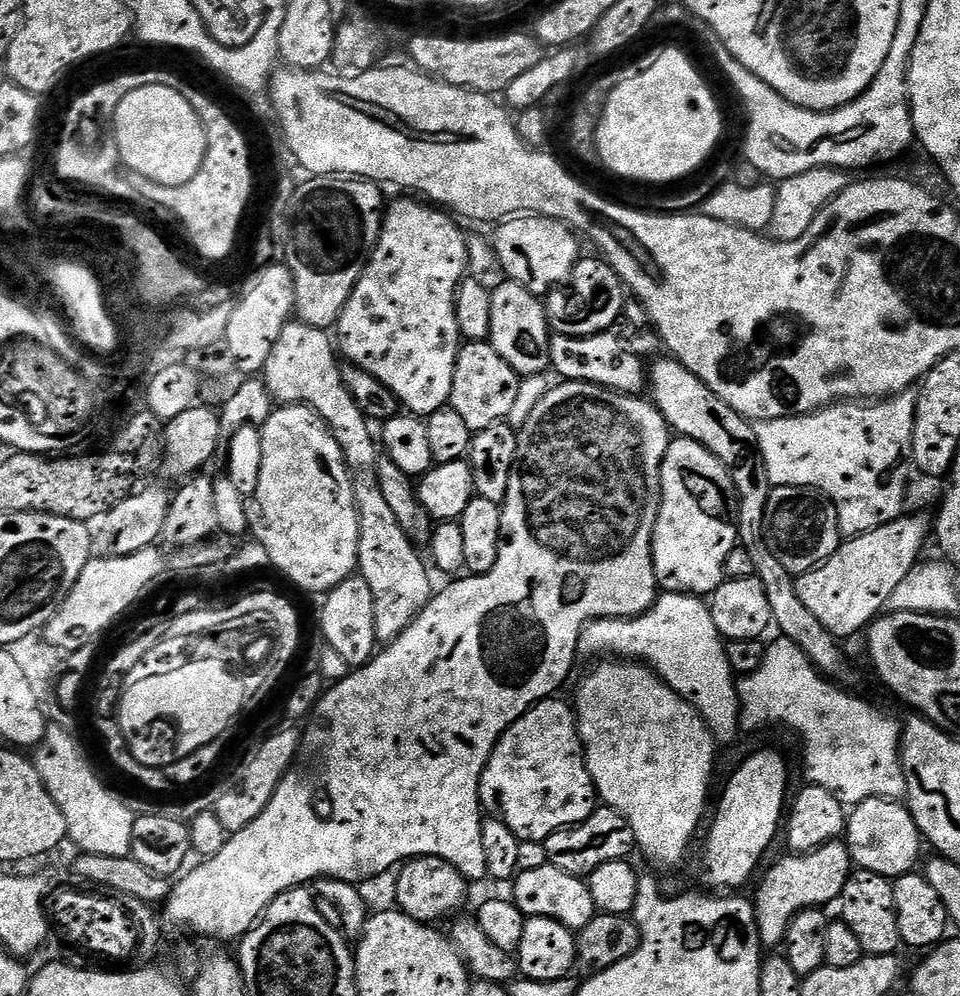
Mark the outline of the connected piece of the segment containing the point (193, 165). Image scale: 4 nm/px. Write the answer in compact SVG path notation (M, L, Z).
M170 83L142 86L122 98L116 111L114 147L119 159L137 177L162 186L182 186L198 174L206 158L208 139L199 114Z

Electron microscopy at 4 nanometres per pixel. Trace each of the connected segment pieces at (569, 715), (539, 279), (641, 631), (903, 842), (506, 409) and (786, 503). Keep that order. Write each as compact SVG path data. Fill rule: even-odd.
M549 698L543 700L541 704L536 704L522 718L518 718L504 732L504 736L496 743L496 749L490 754L487 766L484 767L484 773L480 779L480 802L485 813L491 814L495 819L506 822L510 830L521 840L539 840L543 842L550 834L554 834L563 828L573 828L580 824L586 818L590 818L592 811L598 807L598 793L592 784L592 776L588 773L588 761L584 758L584 743L580 740L580 730L576 722L576 713L573 705L568 704L561 698Z
M521 214L515 218L505 219L497 228L500 229L496 232L496 240L494 239L494 251L499 271L504 271L503 275L507 279L518 282L526 290L541 298L547 297L553 288L567 285L571 281L572 271L576 263L581 260L582 252L580 252L579 242L576 241L577 233L568 225L560 220L551 220L548 216Z
M664 592L657 595L651 608L646 609L640 616L622 620L594 620L591 624L585 624L578 652L581 657L600 655L600 658L639 658L646 662L647 667L668 687L683 696L700 713L717 745L736 744L736 735L742 732L738 684L728 661L725 641L718 626L714 626L711 607L701 597L685 596L683 592Z
M875 796L855 805L846 816L846 843L853 865L879 876L904 876L921 863L922 837L918 826L907 807L894 800L882 800Z
M468 342L463 345L454 366L452 399L450 407L458 410L458 415L470 426L473 434L490 426L507 421L517 401L522 378L494 350L488 342Z
M791 482L784 488L772 489L770 498L766 502L764 529L768 549L774 554L774 558L778 558L778 562L782 562L782 566L786 566L786 570L793 574L808 572L824 563L825 560L829 560L840 549L842 543L838 514L831 500L815 488L799 488Z

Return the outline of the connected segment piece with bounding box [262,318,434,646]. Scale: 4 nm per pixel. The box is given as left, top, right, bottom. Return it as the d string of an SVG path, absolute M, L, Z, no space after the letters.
M299 318L293 319L284 327L282 334L278 334L278 342L274 350L270 350L270 358L266 358L262 381L277 405L305 404L307 408L313 408L328 425L332 437L342 450L344 461L348 463L348 470L352 473L356 486L356 509L360 515L358 574L366 582L366 586L370 586L370 594L374 594L374 626L377 641L387 646L400 637L406 626L410 626L410 622L414 622L414 618L431 602L434 587L432 588L432 580L428 577L429 565L426 560L424 565L424 560L420 557L421 549L412 543L412 539L402 530L402 526L398 526L398 518L394 518L390 506L386 503L386 497L382 495L382 486L378 486L378 466L382 452L378 447L377 437L376 440L372 437L373 425L368 417L362 414L362 410L358 410L354 398L350 398L350 390L346 390L342 382L340 373L342 364L338 359L338 348L333 337L331 340L328 335L325 329L303 324Z

